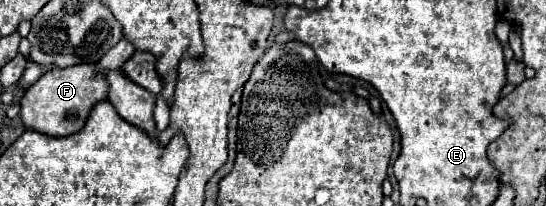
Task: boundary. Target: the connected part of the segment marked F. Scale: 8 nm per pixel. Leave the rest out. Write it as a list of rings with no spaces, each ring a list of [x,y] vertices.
[[[82,63],[66,69],[52,69],[44,73],[24,93],[24,97],[20,99],[20,117],[26,129],[34,129],[50,137],[66,137],[78,133],[84,127],[90,109],[106,99],[108,99],[106,77],[94,75],[94,65]]]

